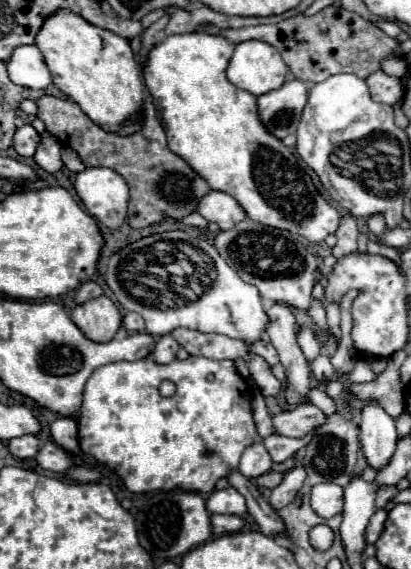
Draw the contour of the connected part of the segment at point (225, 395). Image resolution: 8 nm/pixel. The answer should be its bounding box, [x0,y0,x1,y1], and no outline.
[79,357,257,493]

